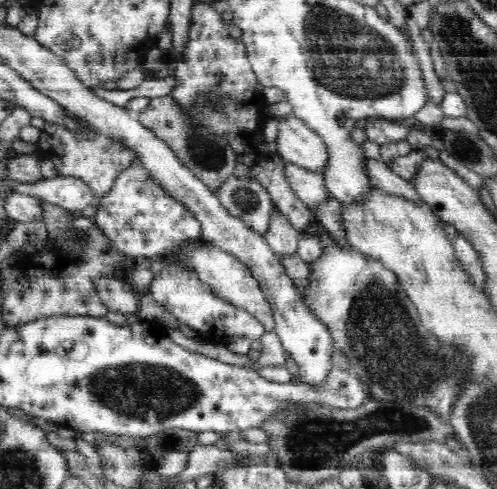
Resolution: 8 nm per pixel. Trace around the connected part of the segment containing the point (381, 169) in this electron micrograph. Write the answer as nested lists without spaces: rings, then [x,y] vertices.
[[[367,158],[364,168],[366,168],[366,174],[368,174],[373,187],[383,189],[385,193],[403,197],[418,205],[425,205],[424,200],[414,190],[414,184],[394,173],[392,169],[379,159]]]

